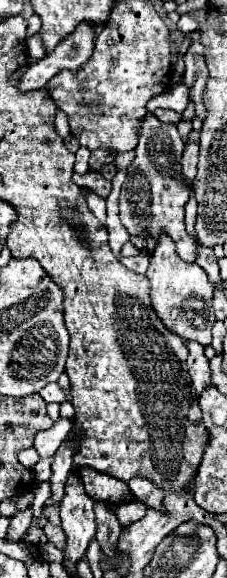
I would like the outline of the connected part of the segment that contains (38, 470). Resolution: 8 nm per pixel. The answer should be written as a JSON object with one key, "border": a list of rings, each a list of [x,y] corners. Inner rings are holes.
{"border":[[[54,457],[41,458],[39,462],[31,469],[35,482],[41,483],[48,481],[52,475],[51,465]]]}

